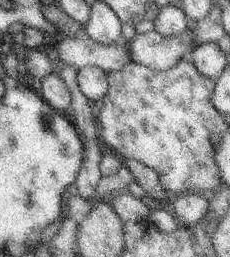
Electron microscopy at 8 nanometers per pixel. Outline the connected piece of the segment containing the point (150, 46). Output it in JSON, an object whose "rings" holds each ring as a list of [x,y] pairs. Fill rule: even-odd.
{"rings":[[[198,22],[191,23],[181,35],[173,37],[162,36],[154,29],[143,34],[136,34],[132,39],[132,42],[130,42],[131,62],[143,64],[148,68],[153,68],[154,70],[159,71],[165,71],[176,66],[193,46],[195,36],[193,35],[192,27],[196,26],[196,24],[198,24]]]}

